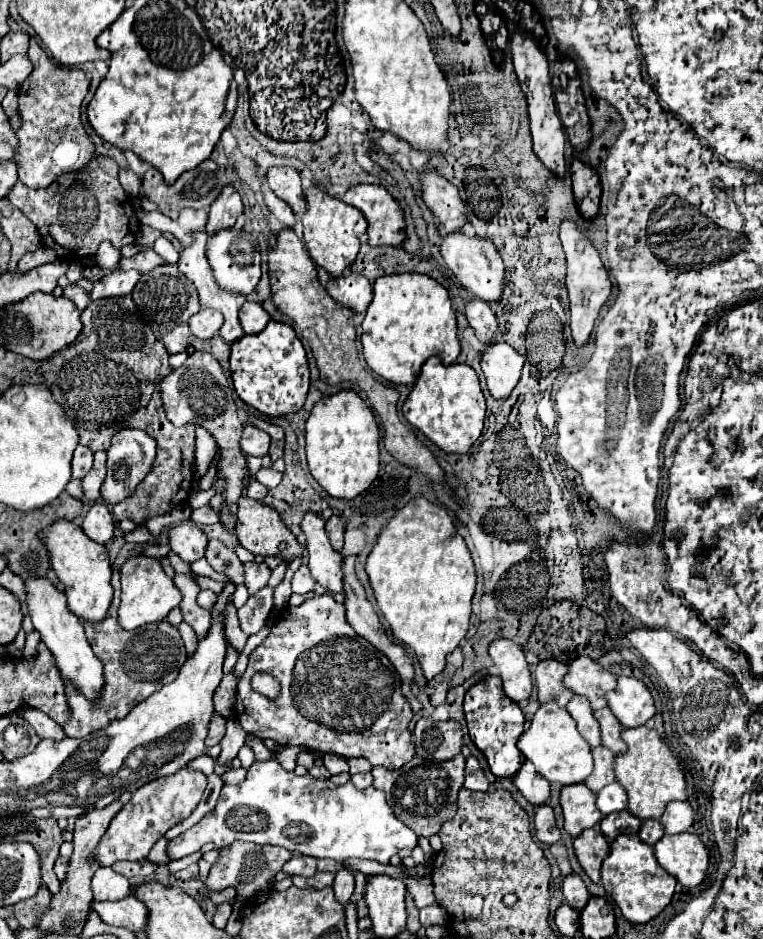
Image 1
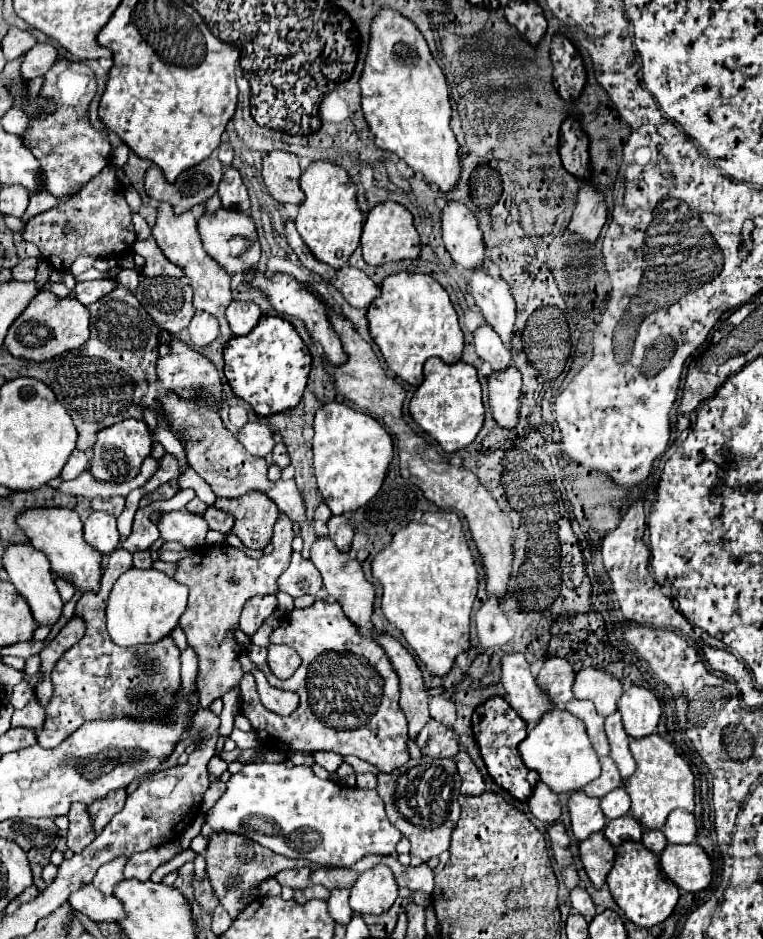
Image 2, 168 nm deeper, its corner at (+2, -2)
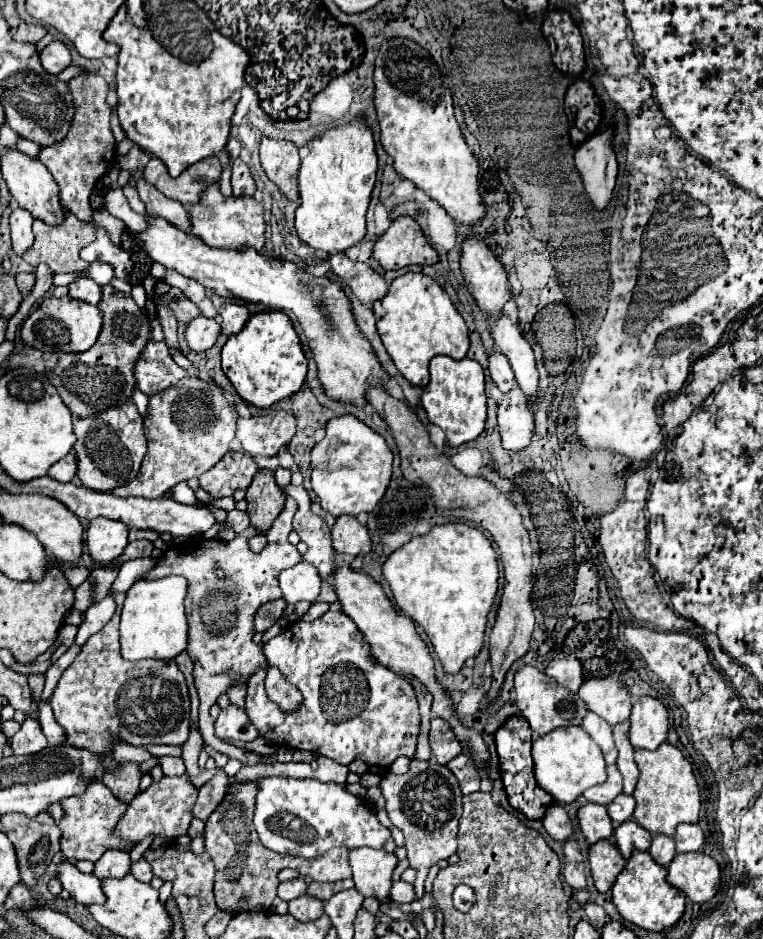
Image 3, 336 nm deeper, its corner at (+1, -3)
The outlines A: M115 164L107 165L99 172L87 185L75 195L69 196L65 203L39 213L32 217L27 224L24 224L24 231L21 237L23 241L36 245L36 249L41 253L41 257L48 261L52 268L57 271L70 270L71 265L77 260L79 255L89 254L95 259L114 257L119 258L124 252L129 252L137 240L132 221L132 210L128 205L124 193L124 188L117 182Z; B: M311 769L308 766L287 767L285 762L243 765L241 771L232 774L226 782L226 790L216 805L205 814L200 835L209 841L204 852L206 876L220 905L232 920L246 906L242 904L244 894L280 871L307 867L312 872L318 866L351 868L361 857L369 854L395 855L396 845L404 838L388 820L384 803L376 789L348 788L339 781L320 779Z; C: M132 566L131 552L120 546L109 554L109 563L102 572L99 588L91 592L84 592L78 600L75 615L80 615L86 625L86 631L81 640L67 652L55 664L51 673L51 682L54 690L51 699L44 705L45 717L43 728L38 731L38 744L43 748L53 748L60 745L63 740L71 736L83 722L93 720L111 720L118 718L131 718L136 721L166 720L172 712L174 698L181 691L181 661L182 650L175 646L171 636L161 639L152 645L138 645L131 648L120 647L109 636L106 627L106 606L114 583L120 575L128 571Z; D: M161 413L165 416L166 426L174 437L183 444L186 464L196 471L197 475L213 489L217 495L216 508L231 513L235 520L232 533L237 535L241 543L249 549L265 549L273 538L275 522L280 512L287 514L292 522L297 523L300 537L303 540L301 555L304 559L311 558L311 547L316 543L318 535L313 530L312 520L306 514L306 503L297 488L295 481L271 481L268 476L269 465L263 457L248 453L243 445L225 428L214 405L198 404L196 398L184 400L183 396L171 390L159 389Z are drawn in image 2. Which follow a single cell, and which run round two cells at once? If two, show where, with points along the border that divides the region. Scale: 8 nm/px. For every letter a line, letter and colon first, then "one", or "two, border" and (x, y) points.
A: one
B: two, border (208, 840), (218, 831), (233, 832), (248, 836), (278, 854), (303, 858), (317, 866)
C: one
D: two, border (217, 498), (235, 497), (257, 489), (274, 503), (279, 512)

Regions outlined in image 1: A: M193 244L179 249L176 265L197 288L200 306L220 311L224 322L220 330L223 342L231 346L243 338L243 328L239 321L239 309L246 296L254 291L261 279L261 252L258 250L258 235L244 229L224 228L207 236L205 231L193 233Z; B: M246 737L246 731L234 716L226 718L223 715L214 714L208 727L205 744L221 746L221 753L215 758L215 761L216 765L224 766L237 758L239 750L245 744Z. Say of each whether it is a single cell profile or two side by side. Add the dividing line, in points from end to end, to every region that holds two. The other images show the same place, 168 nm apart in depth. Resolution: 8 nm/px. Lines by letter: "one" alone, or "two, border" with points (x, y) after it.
A: two, border (209, 236), (205, 244), (205, 254), (214, 280), (225, 290), (245, 296)
B: two, border (227, 718), (225, 732), (218, 744)

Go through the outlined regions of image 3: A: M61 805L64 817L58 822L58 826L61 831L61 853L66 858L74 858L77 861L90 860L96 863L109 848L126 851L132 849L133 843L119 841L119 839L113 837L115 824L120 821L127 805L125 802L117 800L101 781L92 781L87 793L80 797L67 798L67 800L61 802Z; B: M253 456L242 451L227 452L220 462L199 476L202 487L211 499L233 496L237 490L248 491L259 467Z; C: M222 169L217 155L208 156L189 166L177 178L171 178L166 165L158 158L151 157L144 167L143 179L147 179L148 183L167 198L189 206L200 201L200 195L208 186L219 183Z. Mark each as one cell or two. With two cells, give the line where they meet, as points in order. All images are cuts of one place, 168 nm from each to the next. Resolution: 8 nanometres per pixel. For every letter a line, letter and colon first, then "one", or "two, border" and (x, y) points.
A: one
B: one
C: one

